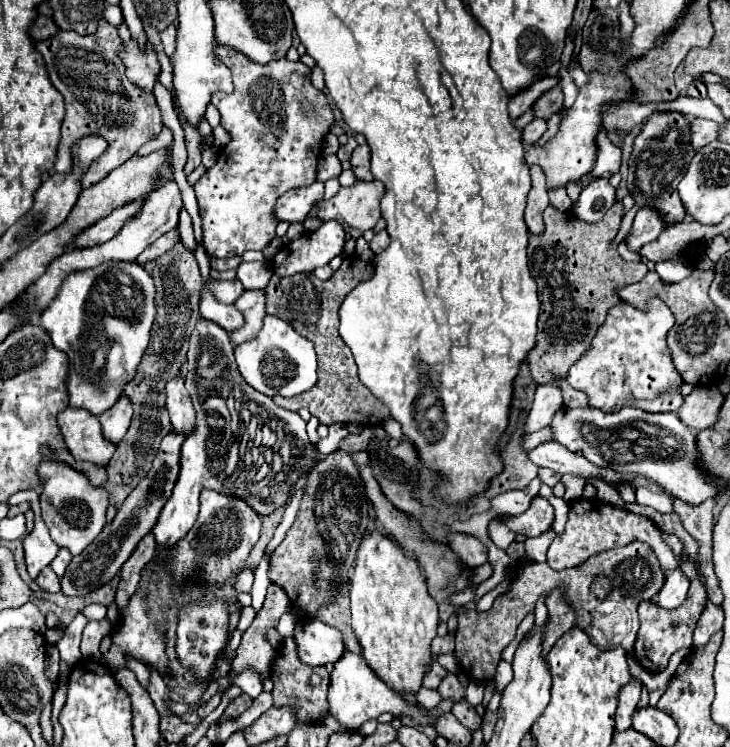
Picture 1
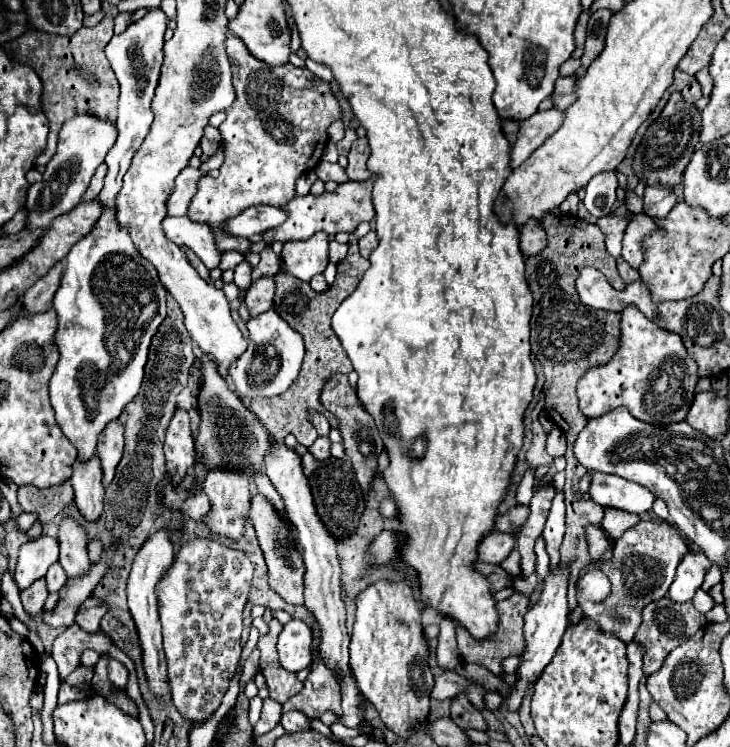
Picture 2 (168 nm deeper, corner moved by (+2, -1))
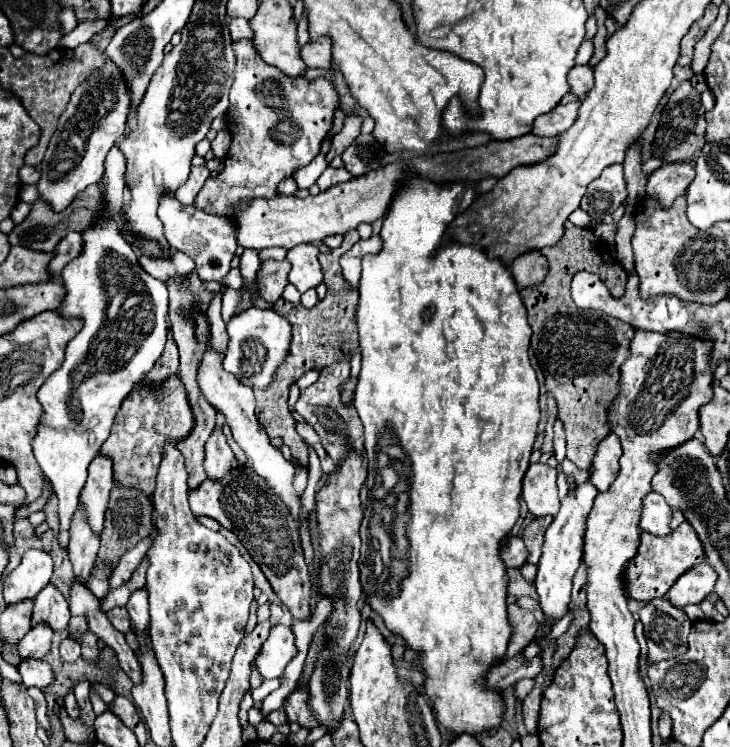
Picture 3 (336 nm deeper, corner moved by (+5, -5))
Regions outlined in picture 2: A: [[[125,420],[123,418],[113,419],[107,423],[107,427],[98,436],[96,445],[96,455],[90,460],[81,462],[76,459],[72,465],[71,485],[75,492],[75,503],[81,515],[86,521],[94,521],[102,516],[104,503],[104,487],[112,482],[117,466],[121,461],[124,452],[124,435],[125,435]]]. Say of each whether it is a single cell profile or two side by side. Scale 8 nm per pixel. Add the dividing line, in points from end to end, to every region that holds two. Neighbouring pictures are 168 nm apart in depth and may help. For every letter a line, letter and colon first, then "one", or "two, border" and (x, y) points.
A: two, border (95, 455), (98, 457), (99, 465), (102, 468), (102, 483), (104, 486)

